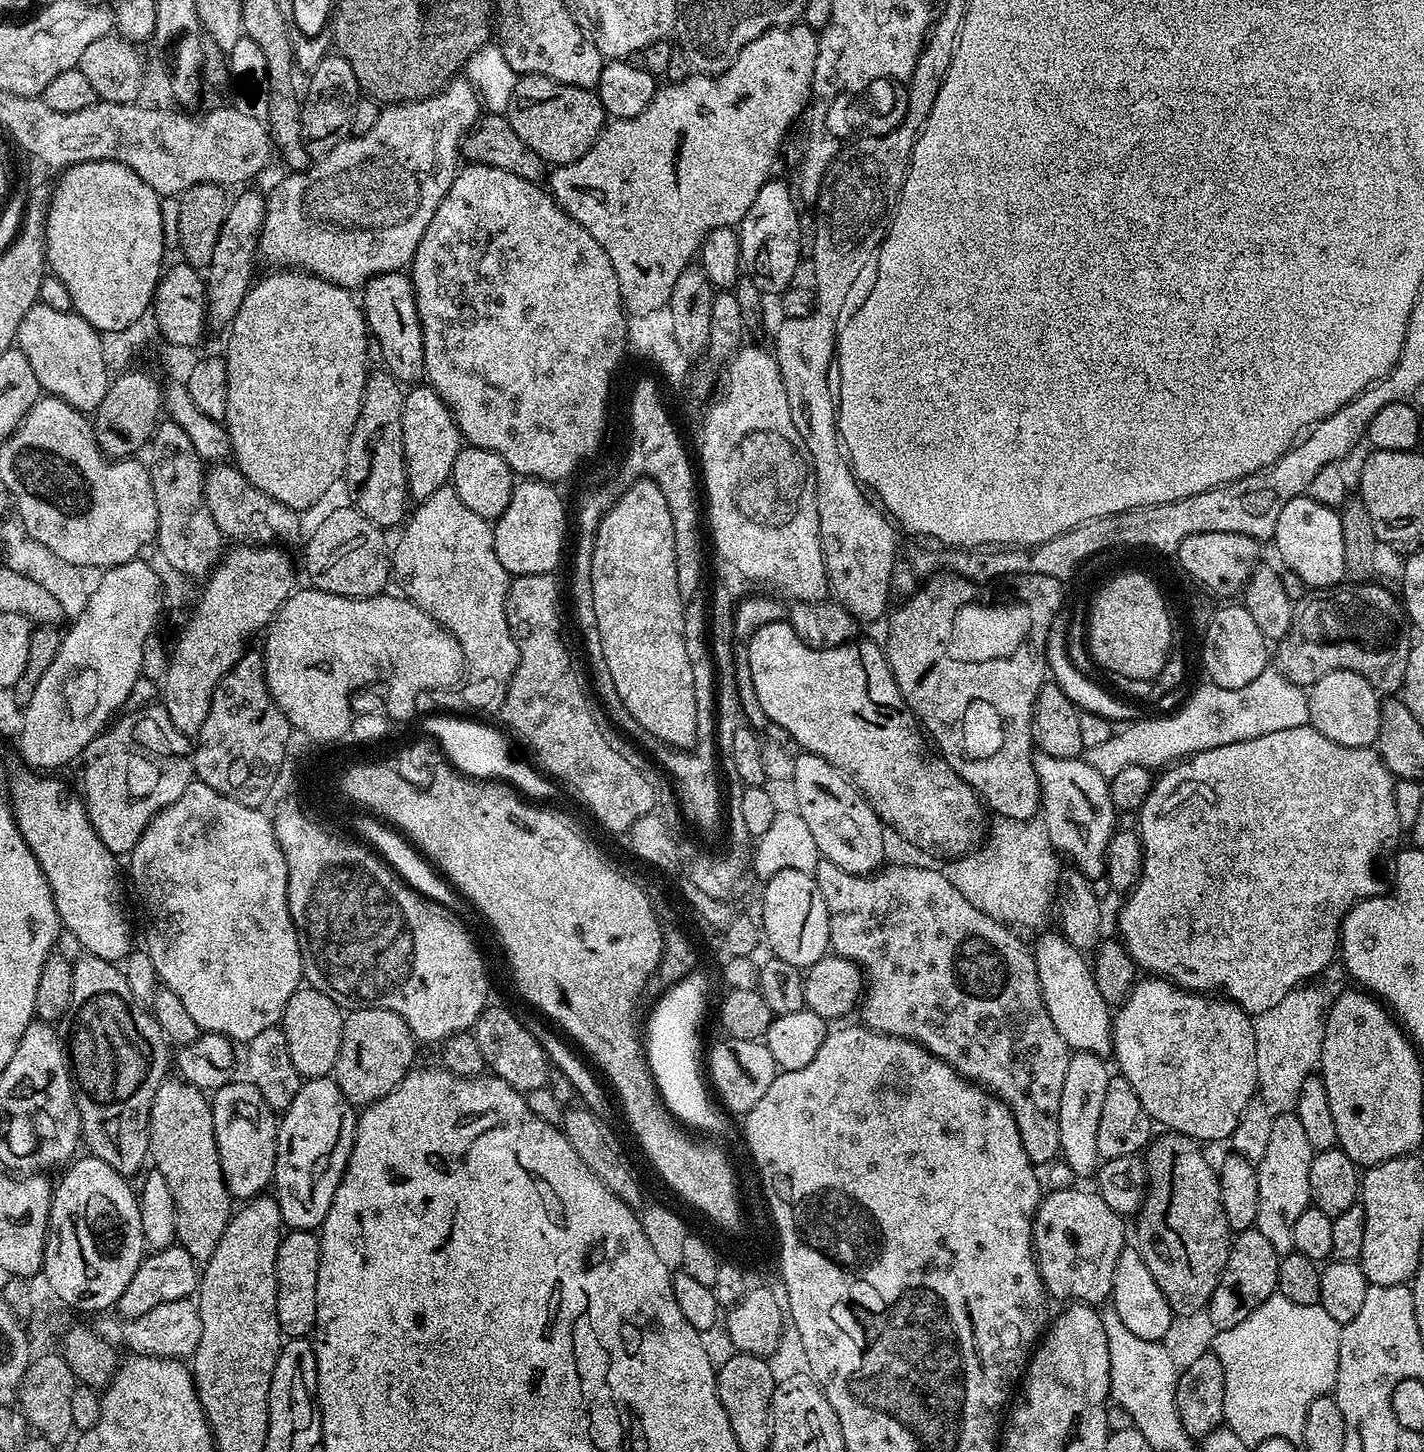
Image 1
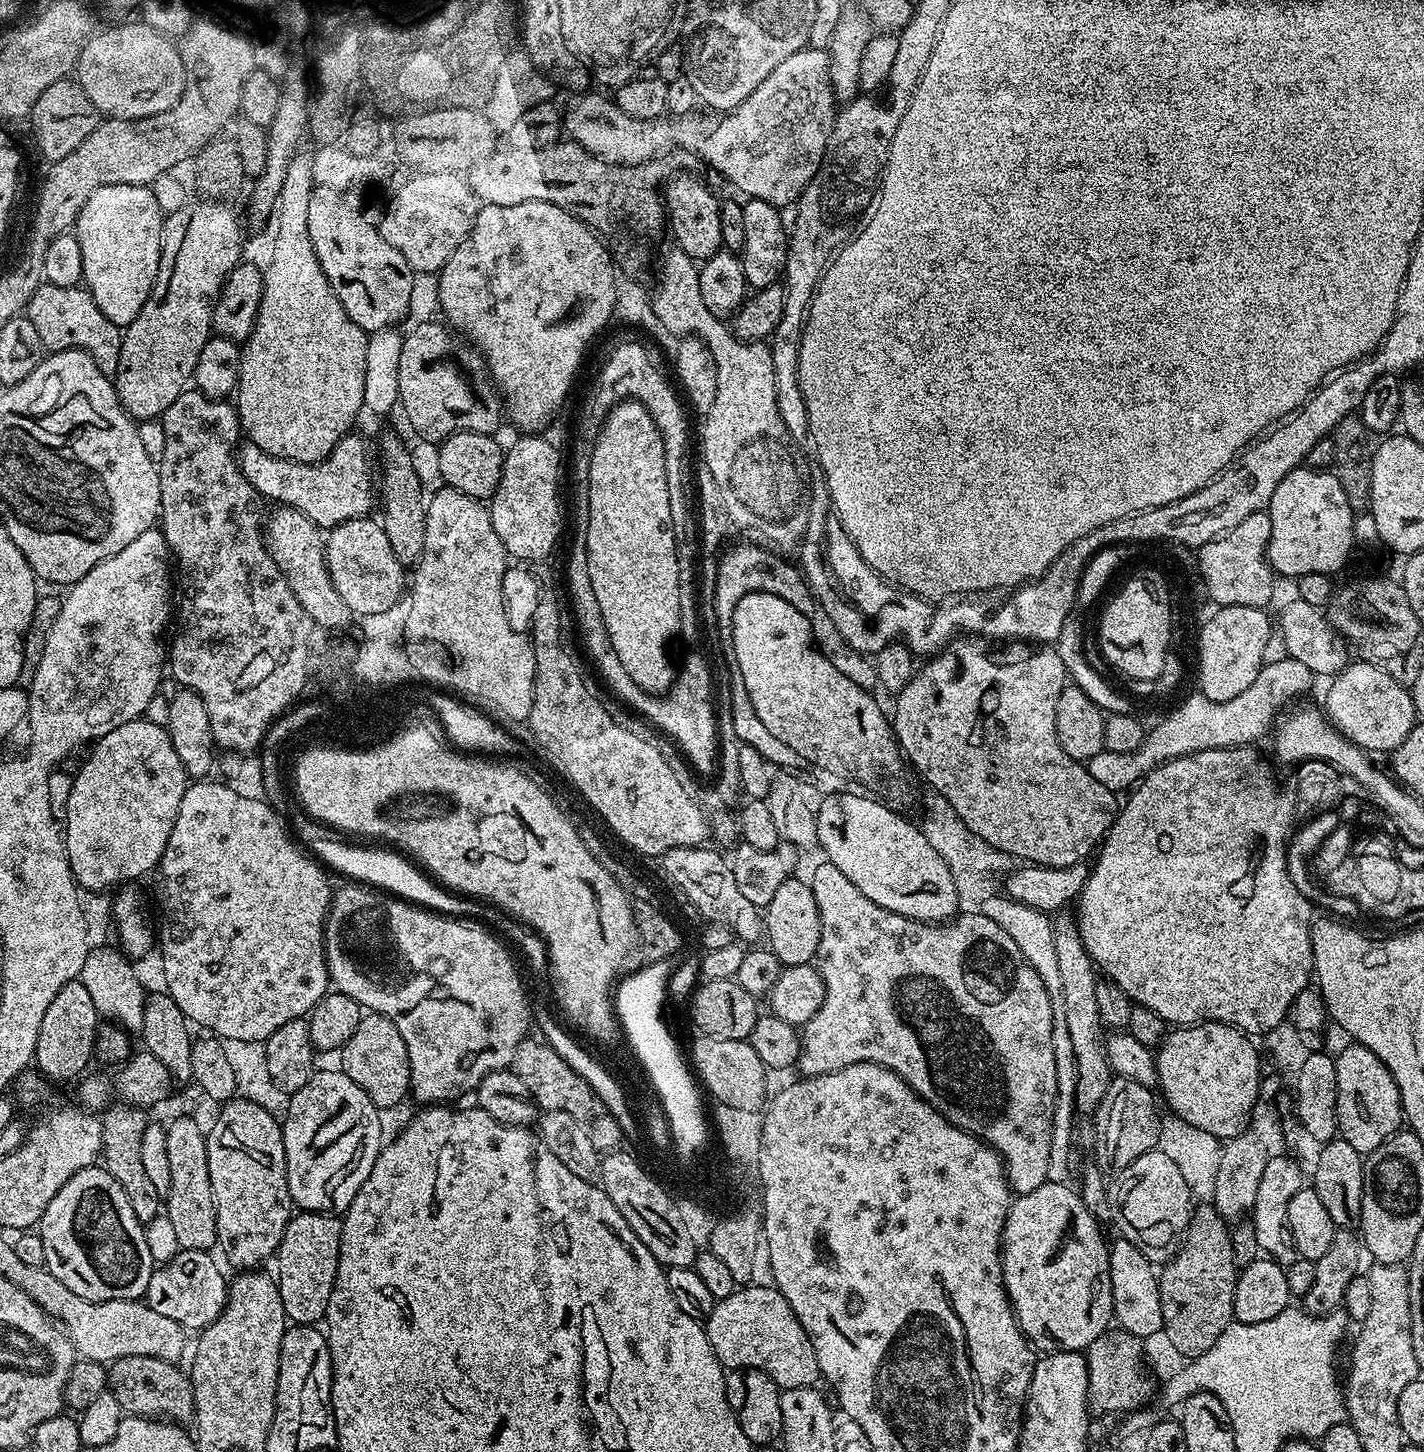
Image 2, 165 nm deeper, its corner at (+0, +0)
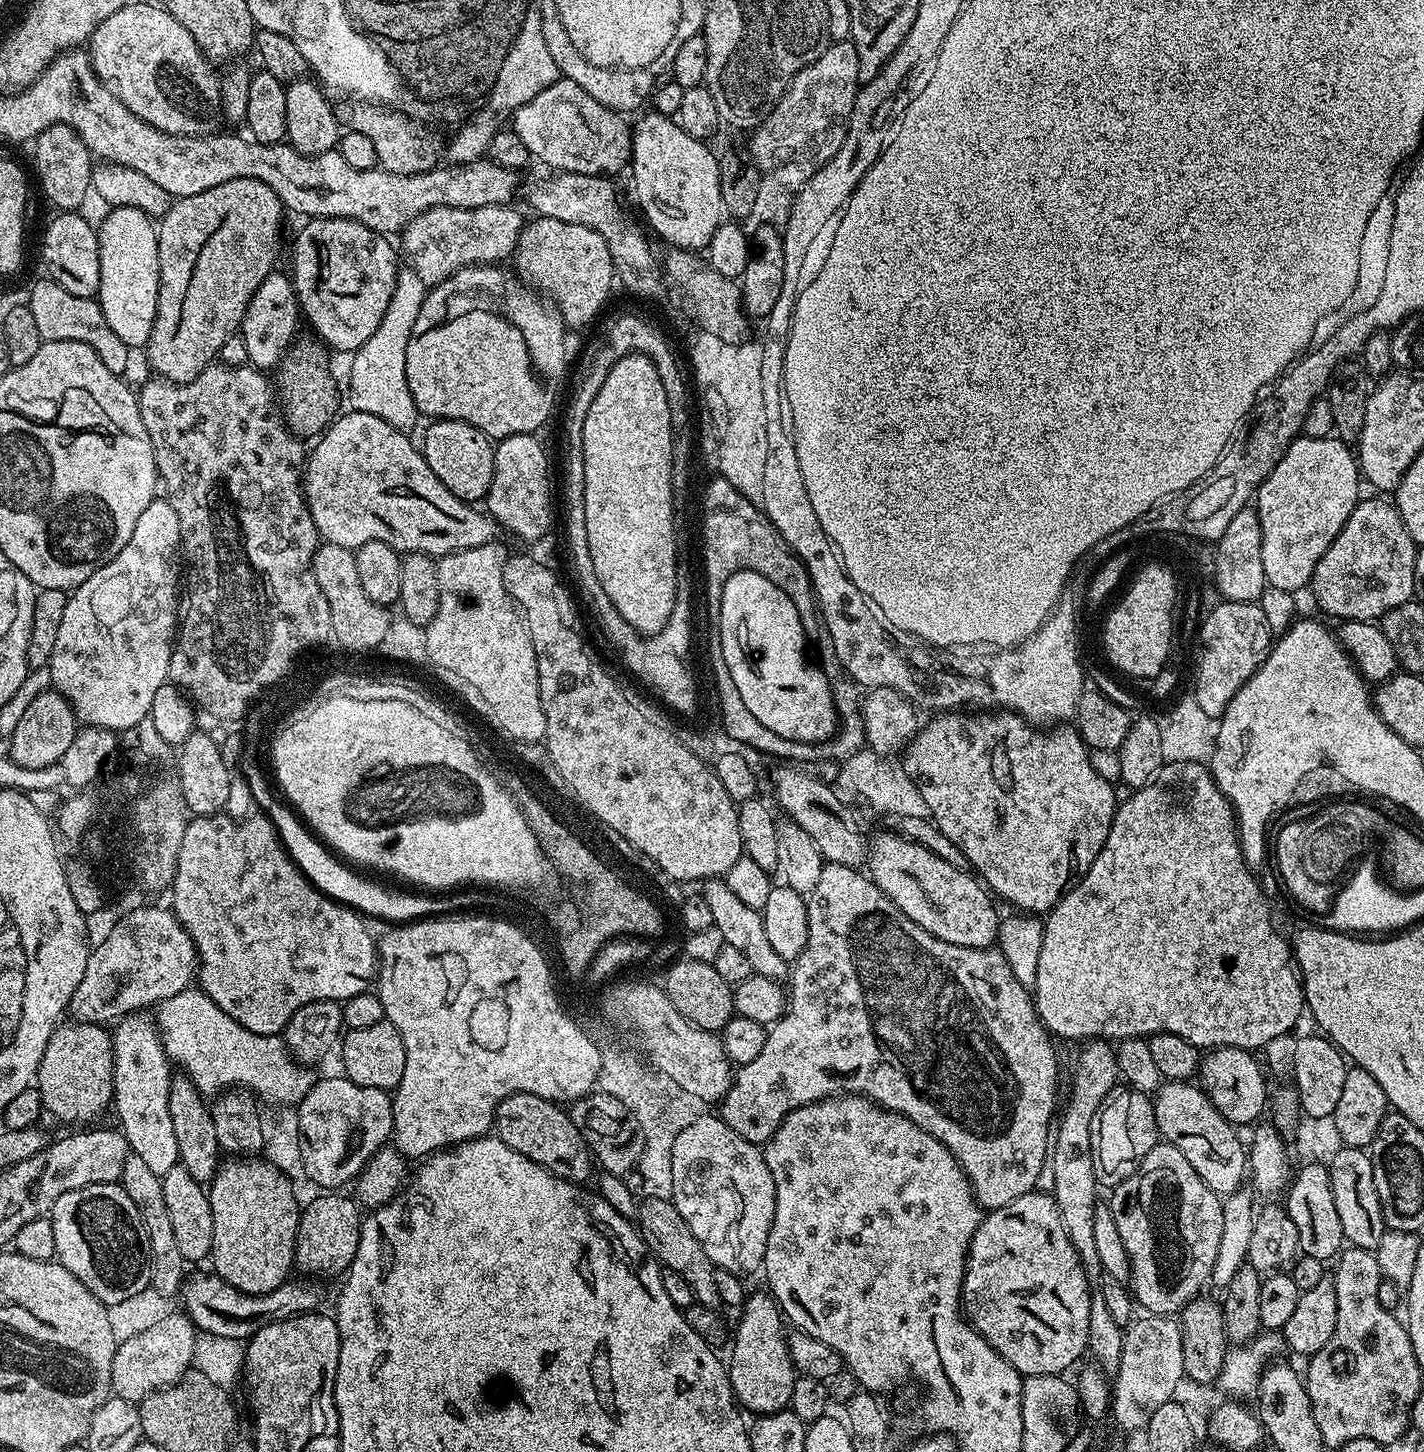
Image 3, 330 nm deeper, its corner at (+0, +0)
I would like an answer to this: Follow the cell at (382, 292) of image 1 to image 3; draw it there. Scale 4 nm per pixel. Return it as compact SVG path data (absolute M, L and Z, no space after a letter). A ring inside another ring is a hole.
M312 218L296 236L296 245L292 252L296 257L292 260L290 275L296 285L296 299L300 301L300 310L305 321L312 323L315 335L329 349L337 348L340 352L351 354L359 350L378 330L382 322L382 314L386 314L386 306L390 306L390 298L394 294L396 276L401 265L396 264L398 252L392 249L392 244L383 232L375 232L362 222L354 222L346 218Z

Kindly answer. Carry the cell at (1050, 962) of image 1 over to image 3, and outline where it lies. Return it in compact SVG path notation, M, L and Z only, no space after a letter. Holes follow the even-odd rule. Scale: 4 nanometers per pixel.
M1164 1080L1152 1101L1158 1130L1163 1143L1172 1144L1194 1166L1198 1178L1218 1194L1237 1191L1246 1180L1246 1144L1240 1141L1237 1129L1216 1107L1204 1089L1187 1080Z

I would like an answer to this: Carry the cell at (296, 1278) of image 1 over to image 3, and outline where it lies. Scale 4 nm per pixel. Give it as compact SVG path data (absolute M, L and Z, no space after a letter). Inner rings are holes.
M344 1194L318 1195L314 1202L303 1208L300 1213L294 1264L299 1271L300 1268L304 1271L301 1273L309 1277L339 1277L347 1273L348 1267L354 1262L354 1254L358 1254L362 1208L351 1195L340 1195Z

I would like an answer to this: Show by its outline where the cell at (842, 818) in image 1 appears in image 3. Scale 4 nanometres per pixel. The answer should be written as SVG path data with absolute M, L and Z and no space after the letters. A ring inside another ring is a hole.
M895 830L880 832L867 841L866 868L882 894L934 938L967 948L991 948L997 943L1001 913L996 913L989 889L971 871L942 862L938 854Z

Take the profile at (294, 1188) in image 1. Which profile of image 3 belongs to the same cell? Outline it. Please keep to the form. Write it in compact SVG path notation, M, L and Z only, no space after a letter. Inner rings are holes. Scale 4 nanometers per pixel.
M343 1074L329 1080L317 1079L312 1089L300 1099L298 1111L294 1124L298 1129L306 1174L324 1190L340 1190L343 1184L351 1185L368 1167L368 1159L389 1143L392 1134L392 1096L377 1088L358 1086Z

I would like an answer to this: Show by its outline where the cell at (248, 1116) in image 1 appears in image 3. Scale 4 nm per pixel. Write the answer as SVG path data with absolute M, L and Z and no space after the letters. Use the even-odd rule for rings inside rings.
M228 1158L219 1165L206 1191L210 1210L214 1214L210 1264L216 1267L213 1268L215 1275L221 1276L230 1286L255 1296L285 1284L294 1272L296 1235L302 1211L295 1202L294 1191L291 1190L291 1182L286 1174L264 1158Z

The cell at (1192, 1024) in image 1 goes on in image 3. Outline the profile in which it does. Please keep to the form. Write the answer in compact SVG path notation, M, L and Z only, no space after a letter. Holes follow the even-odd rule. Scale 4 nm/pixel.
M1214 1048L1200 1061L1199 1087L1204 1089L1218 1114L1222 1114L1222 1118L1229 1120L1233 1126L1255 1125L1269 1103L1270 1087L1264 1081L1259 1062L1252 1056L1255 1055L1247 1048Z

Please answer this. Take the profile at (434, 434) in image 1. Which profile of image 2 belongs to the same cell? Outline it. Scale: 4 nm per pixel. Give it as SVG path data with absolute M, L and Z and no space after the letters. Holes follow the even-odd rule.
M424 324L413 336L404 336L402 358L398 358L398 394L405 418L412 423L414 431L435 442L443 442L455 432L477 432L487 436L499 433L502 401L492 377L488 375L483 356L458 338L457 333L440 324Z

